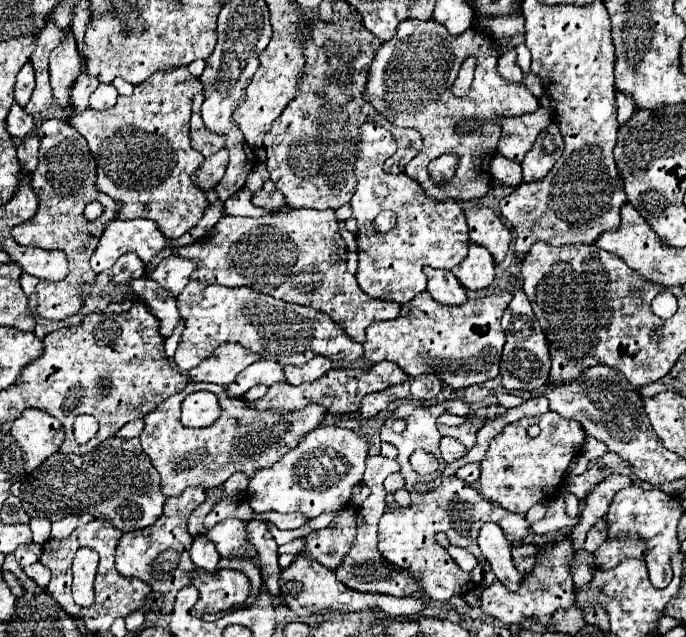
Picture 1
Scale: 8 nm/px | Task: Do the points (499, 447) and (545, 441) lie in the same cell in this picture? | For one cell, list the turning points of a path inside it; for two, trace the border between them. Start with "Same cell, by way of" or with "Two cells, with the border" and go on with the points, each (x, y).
Same cell, by way of (522, 448)

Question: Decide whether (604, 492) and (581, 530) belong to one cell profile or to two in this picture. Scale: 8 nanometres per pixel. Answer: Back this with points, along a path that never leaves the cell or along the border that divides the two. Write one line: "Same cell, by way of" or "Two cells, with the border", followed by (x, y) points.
Same cell, by way of (596, 501)

